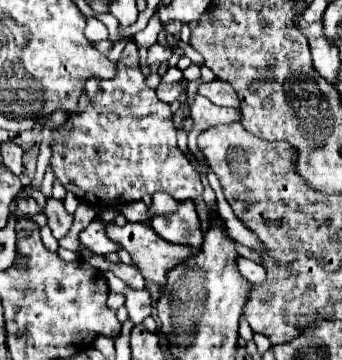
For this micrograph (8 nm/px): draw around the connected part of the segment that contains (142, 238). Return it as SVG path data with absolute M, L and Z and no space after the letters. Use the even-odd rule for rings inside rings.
M128 222L124 228L120 228L116 224L110 224L108 226L108 236L112 240L120 242L124 246L124 250L130 252L130 256L134 260L134 266L142 270L146 282L154 282L158 286L164 286L168 270L172 270L176 264L184 262L186 258L190 258L192 254L198 252L198 250L192 250L190 246L176 246L172 242L164 242L164 238L160 238L148 224L132 224L132 222Z

